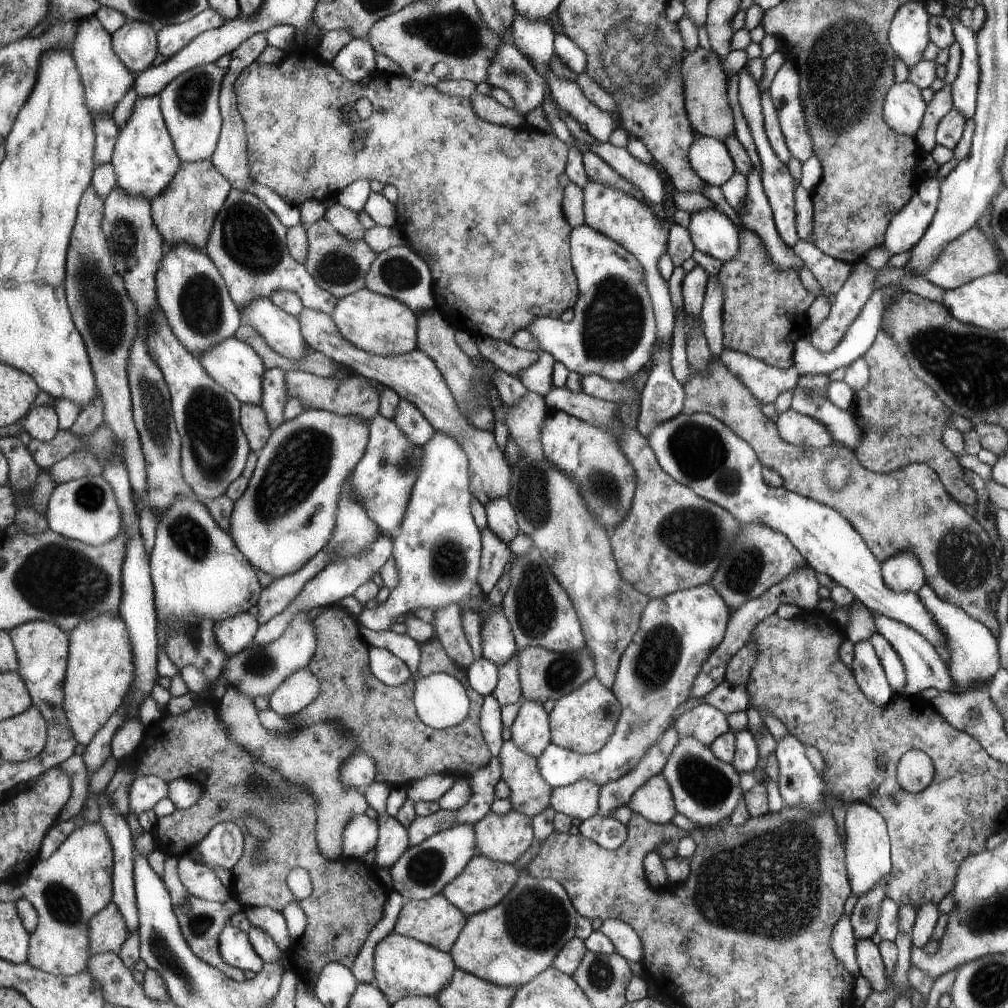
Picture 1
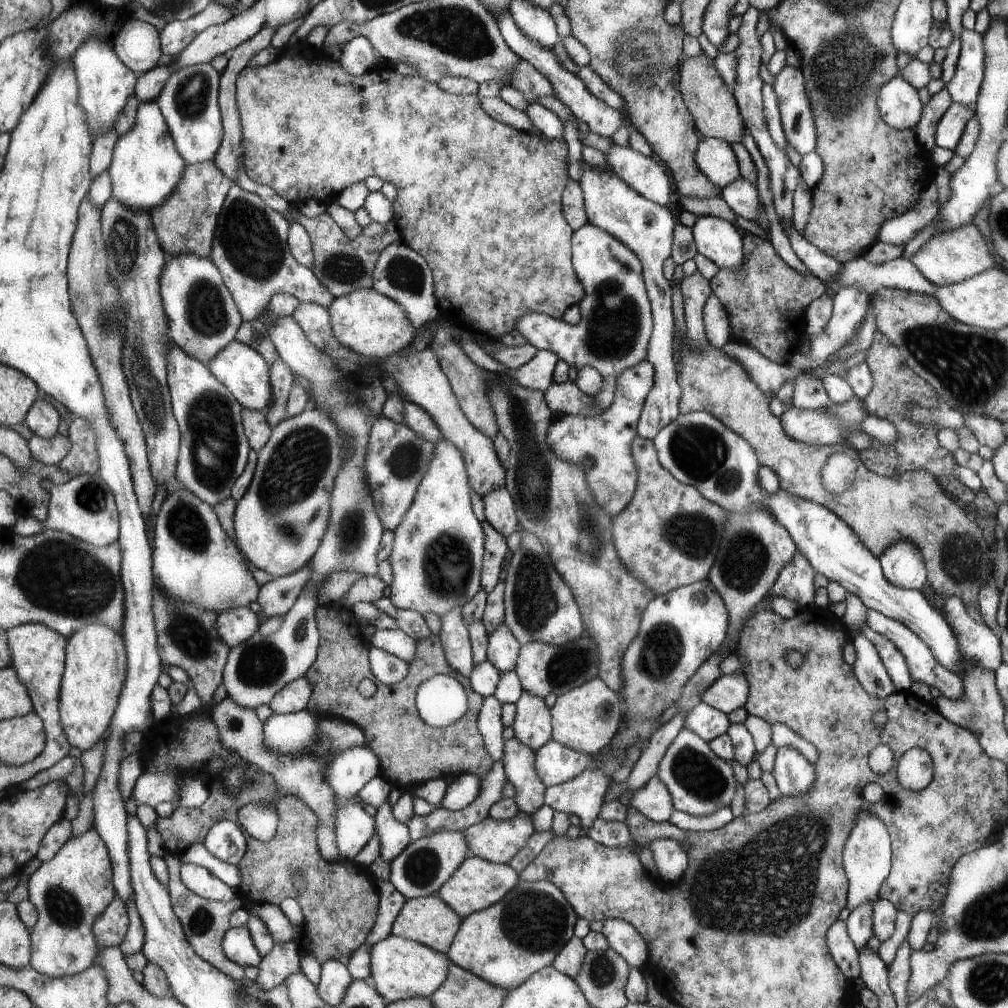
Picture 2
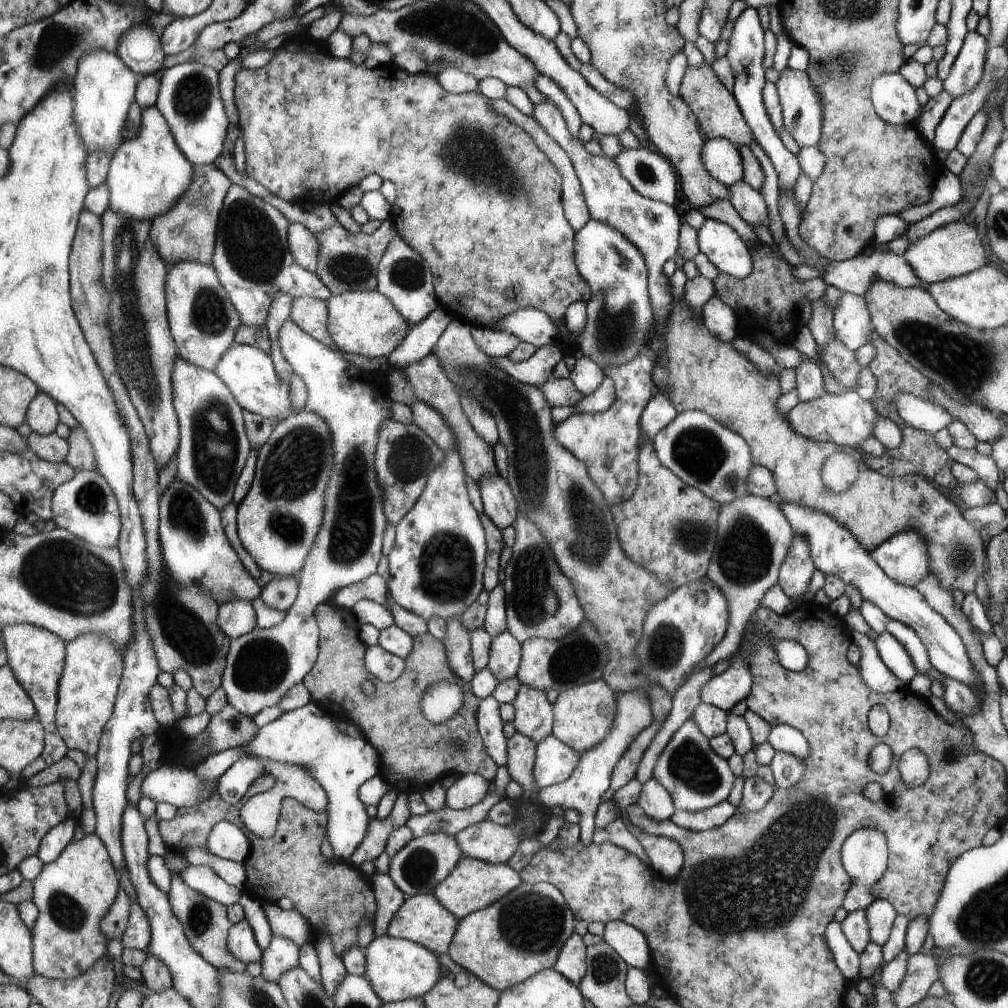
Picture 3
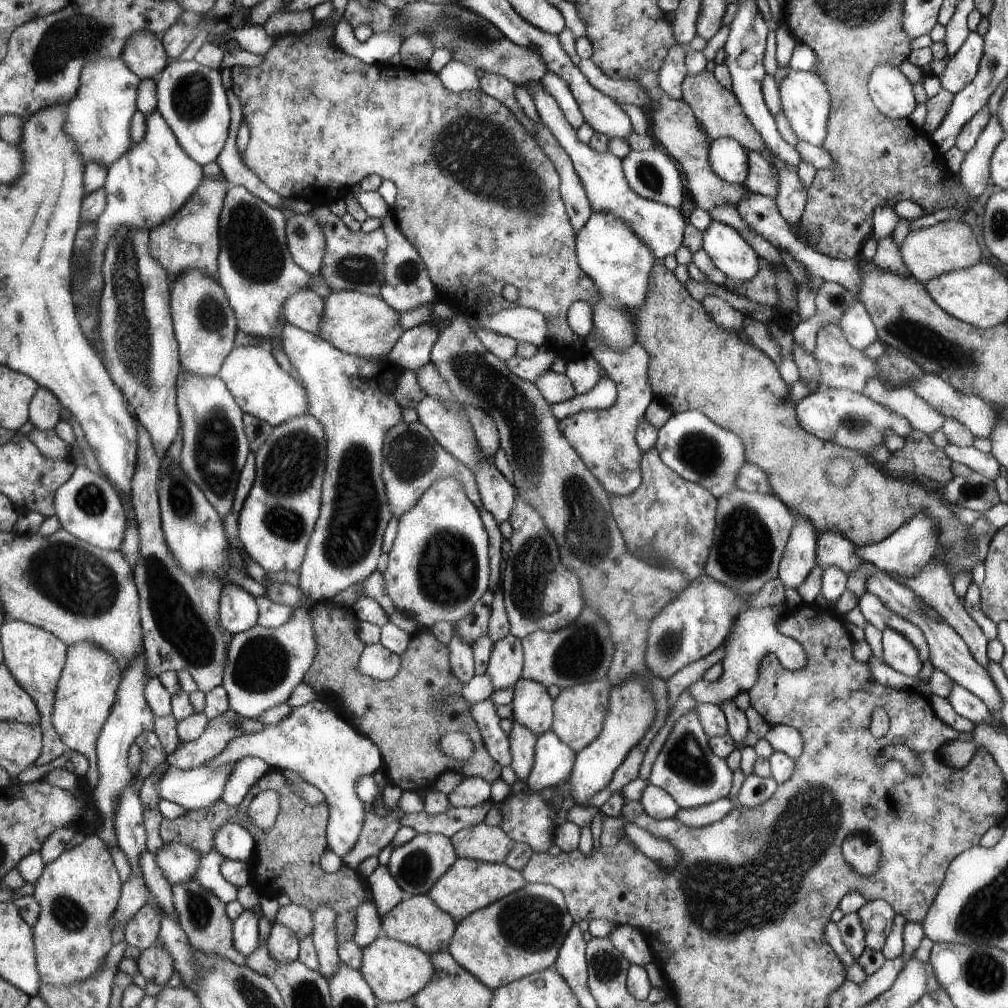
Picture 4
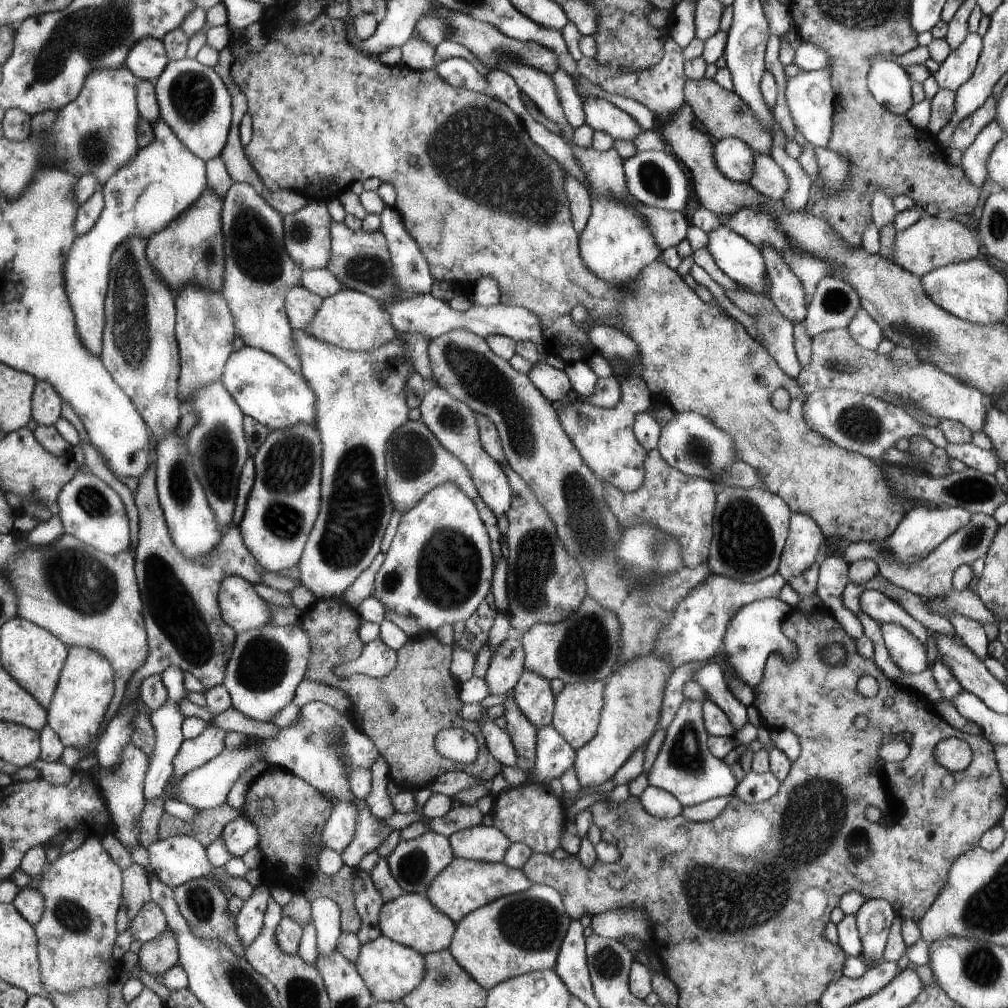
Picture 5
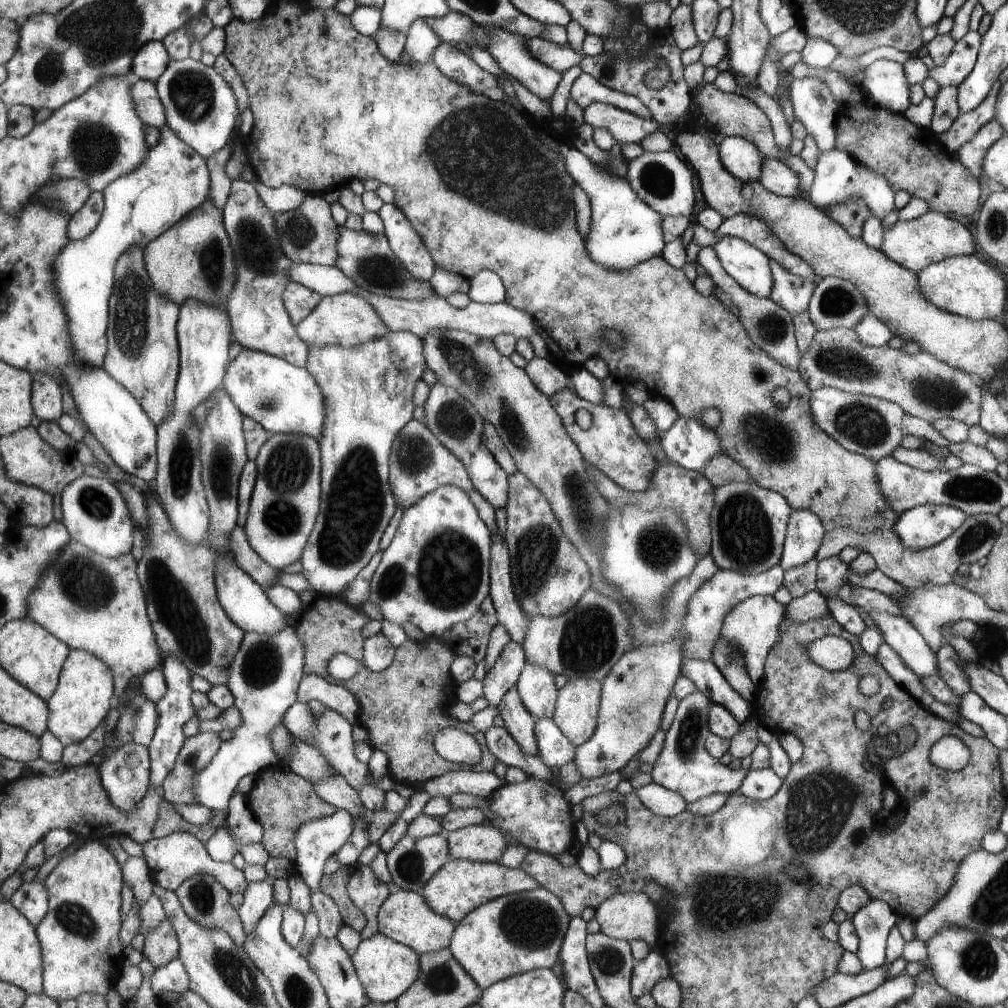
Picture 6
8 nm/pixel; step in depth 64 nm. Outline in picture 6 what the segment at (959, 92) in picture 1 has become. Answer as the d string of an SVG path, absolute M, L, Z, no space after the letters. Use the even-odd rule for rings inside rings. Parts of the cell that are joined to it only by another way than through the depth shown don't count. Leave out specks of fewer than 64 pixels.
M967 31L954 42L945 62L927 71L940 87L956 87L973 68L980 47L981 35L977 31Z

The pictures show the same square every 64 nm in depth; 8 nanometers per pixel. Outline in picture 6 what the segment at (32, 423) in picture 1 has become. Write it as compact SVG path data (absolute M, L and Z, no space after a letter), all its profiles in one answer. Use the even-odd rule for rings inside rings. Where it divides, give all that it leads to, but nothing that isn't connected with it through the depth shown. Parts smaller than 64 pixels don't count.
M33 373L34 411L39 420L53 422L58 421L65 412L63 410L63 390L59 379L44 373Z

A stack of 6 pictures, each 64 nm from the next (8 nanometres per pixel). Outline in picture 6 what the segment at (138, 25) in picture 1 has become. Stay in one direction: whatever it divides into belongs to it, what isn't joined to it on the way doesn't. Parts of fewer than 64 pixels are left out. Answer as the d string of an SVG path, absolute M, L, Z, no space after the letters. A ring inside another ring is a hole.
M162 40L149 41L132 56L130 72L138 79L155 81L171 62Z

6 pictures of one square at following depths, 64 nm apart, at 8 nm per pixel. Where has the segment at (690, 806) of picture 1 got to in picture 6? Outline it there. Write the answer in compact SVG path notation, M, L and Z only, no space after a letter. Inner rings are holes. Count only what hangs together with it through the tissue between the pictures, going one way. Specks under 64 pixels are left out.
M699 691L684 696L677 705L674 712L673 720L669 725L669 728L664 732L664 741L659 751L658 757L652 764L652 770L649 774L650 779L659 786L666 788L667 790L676 792L683 798L683 800L689 804L697 799L701 799L707 795L713 795L721 793L724 795L731 795L738 792L741 780L747 773L743 767L734 771L727 765L721 764L719 759L712 757L705 746L705 740L707 740L709 734L708 731L708 708L711 704L708 697Z

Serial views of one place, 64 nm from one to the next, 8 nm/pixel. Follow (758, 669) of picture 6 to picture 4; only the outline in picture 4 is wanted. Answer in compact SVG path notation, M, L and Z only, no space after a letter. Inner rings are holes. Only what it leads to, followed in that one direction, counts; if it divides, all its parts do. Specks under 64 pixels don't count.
M785 604L779 607L749 607L736 615L736 623L731 626L731 632L724 642L728 655L721 660L721 676L714 682L702 678L690 684L687 689L698 703L709 703L717 706L733 700L738 692L748 691L757 678L757 667L760 658L765 653L774 653L783 669L794 671L806 664L806 654L802 646L793 638L783 636L776 631L778 618L788 611Z

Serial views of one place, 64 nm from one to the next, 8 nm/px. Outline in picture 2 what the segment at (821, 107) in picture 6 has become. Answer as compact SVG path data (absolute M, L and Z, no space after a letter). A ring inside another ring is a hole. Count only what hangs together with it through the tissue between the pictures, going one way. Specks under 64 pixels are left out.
M785 66L774 76L772 88L779 106L780 122L789 146L800 156L814 150L817 140L813 110L805 94L805 78L800 70Z

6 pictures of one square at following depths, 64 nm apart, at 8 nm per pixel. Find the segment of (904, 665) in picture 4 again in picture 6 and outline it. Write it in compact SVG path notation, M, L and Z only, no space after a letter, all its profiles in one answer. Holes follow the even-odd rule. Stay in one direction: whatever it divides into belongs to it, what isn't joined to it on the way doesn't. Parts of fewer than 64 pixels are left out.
M869 613L875 626L882 632L884 641L895 651L901 662L918 677L937 675L935 655L903 616L896 617L887 613Z

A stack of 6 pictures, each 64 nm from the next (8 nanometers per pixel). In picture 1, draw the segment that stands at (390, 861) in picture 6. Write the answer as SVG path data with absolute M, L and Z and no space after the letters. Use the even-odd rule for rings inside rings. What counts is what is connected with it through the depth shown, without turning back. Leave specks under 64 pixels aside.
M458 824L455 828L441 830L419 844L408 848L393 862L389 869L391 888L403 899L428 900L441 893L441 888L460 875L465 864L476 856L475 836L472 824Z

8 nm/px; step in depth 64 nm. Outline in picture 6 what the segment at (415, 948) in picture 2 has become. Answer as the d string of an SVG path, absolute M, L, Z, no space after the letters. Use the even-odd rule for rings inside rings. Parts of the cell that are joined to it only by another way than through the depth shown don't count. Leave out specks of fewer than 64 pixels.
M379 932L361 940L351 959L369 1000L378 1003L394 1001L418 978L420 968L418 954L412 948L391 940Z

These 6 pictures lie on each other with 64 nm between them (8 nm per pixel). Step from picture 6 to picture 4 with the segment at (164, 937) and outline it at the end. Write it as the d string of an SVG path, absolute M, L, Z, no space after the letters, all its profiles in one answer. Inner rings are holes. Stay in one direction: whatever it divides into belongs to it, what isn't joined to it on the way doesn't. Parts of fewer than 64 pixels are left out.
M156 942L140 952L136 966L146 981L160 988L166 986L173 973L171 957Z

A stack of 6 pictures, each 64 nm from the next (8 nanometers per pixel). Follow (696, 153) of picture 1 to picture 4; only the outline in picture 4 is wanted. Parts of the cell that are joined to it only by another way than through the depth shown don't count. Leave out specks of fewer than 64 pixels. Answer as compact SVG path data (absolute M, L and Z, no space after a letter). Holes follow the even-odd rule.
M721 137L709 143L707 160L711 170L725 182L741 185L748 174L748 155L736 140Z

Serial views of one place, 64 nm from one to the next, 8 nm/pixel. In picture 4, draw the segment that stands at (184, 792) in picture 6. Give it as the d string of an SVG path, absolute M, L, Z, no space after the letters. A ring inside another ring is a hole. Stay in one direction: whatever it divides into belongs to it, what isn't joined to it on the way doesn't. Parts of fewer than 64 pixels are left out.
M228 709L209 719L207 726L195 740L181 742L171 754L166 756L167 764L180 769L200 767L219 754L233 737L241 734L234 722L229 719L231 714L235 712Z

